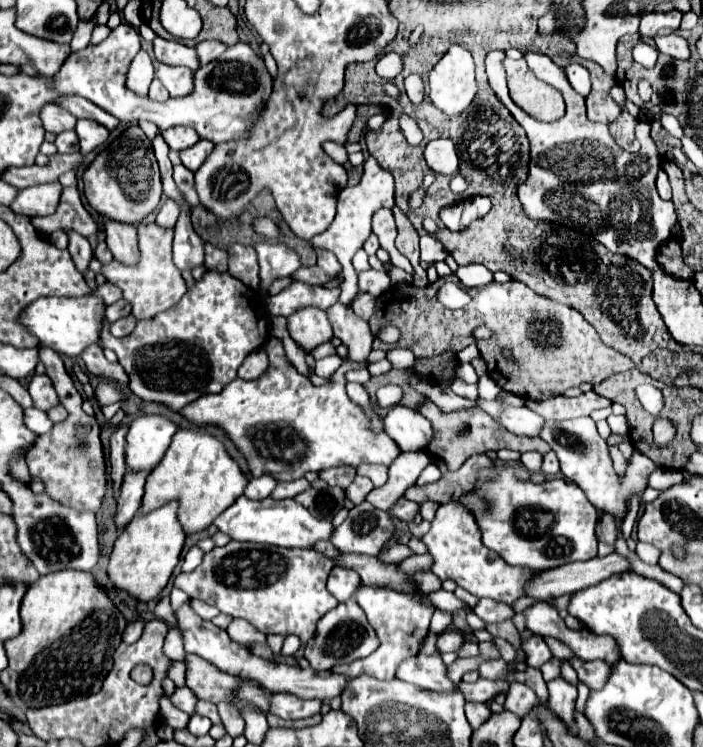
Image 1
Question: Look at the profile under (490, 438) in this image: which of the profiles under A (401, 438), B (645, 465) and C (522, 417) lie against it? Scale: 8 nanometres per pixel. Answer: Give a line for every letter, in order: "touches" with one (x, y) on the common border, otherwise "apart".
A: touches (431, 427)
B: touches (546, 442)
C: touches (514, 433)

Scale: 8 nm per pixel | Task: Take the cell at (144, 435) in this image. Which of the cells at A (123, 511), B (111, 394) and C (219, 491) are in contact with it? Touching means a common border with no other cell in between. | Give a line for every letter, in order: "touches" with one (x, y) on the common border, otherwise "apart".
A: touches (137, 472)
B: apart
C: touches (165, 452)

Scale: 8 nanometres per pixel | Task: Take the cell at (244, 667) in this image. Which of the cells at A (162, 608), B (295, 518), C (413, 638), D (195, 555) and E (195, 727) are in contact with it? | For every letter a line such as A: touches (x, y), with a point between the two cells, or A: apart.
A: touches (174, 617)
B: apart
C: touches (340, 674)
D: apart
E: apart

